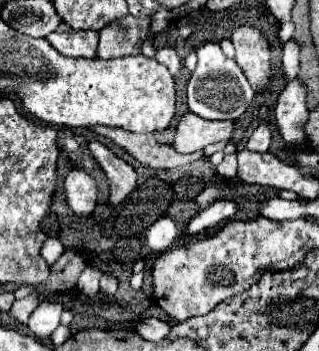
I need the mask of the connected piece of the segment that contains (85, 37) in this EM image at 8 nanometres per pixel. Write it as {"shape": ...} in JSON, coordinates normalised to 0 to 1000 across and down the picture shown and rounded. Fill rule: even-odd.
{"shape":[[[235,85],[172,91],[172,97],[154,97],[147,114],[197,160],[260,160],[260,165],[304,160],[304,131],[310,131],[304,91],[235,91]]]}

